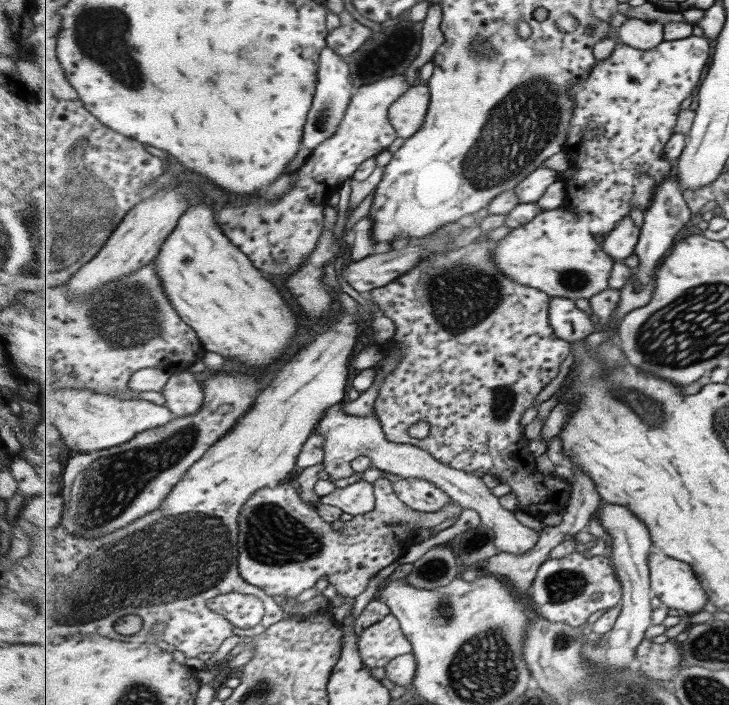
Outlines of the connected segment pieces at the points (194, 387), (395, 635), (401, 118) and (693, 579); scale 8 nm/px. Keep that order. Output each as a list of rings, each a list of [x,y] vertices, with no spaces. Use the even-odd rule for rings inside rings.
[[[188,371],[173,374],[160,393],[166,398],[166,407],[171,410],[173,416],[179,417],[193,416],[201,410],[205,398],[200,376]]]
[[[393,613],[366,628],[358,644],[364,663],[371,668],[385,668],[393,659],[414,651],[414,644],[402,631],[399,619]]]
[[[428,84],[412,86],[390,108],[390,121],[403,139],[413,136],[426,122],[432,94]]]
[[[653,550],[650,554],[651,588],[667,607],[681,614],[693,614],[703,610],[709,595],[686,562],[671,558]]]

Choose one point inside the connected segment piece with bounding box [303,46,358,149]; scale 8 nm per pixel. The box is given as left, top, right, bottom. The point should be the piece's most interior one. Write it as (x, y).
(335, 91)

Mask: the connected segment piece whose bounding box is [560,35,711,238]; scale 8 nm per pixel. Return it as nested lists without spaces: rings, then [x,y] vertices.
[[[703,35],[663,41],[651,50],[619,43],[609,58],[596,63],[590,78],[571,87],[569,92],[576,100],[576,107],[564,151],[570,159],[569,169],[572,170],[572,176],[566,176],[565,170],[560,174],[560,180],[567,184],[563,204],[567,204],[580,220],[585,220],[582,224],[587,232],[605,238],[635,209],[645,212],[653,203],[654,192],[666,182],[670,170],[675,168],[675,162],[666,159],[665,148],[675,134],[673,130],[677,126],[681,102],[690,99],[691,94],[694,94],[693,90],[701,82],[709,58],[711,44]]]

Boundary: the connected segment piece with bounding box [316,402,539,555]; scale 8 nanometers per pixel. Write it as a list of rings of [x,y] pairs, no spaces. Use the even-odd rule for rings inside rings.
[[[337,403],[327,410],[322,422],[316,428],[319,435],[325,437],[324,463],[326,471],[331,476],[331,481],[341,478],[351,478],[356,470],[352,462],[358,456],[368,456],[373,461],[374,467],[389,475],[397,475],[403,478],[420,478],[429,480],[435,486],[443,489],[456,503],[465,508],[475,510],[481,518],[482,525],[494,531],[495,544],[499,552],[510,552],[511,554],[525,554],[532,550],[539,540],[539,531],[536,532],[529,526],[523,526],[517,518],[515,511],[509,511],[499,504],[499,497],[494,496],[491,488],[485,486],[481,477],[473,473],[465,472],[443,464],[437,460],[429,451],[423,450],[415,445],[404,445],[387,440],[381,420],[378,419],[374,409],[367,417],[349,415],[343,411],[344,403]]]

